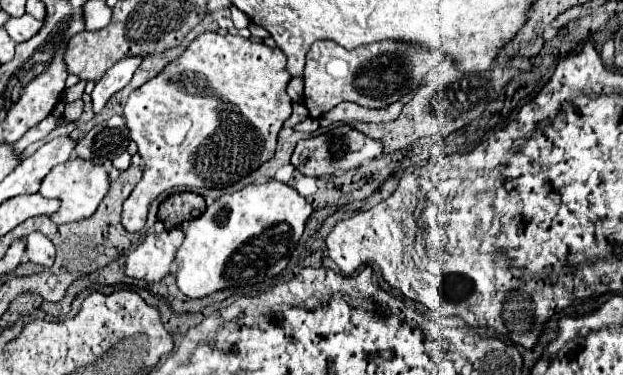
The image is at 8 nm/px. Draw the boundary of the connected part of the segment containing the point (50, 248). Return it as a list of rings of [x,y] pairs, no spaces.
[[[33,232],[25,240],[25,260],[31,264],[39,264],[43,268],[51,268],[55,260],[55,246],[51,240],[45,240],[41,232]]]

